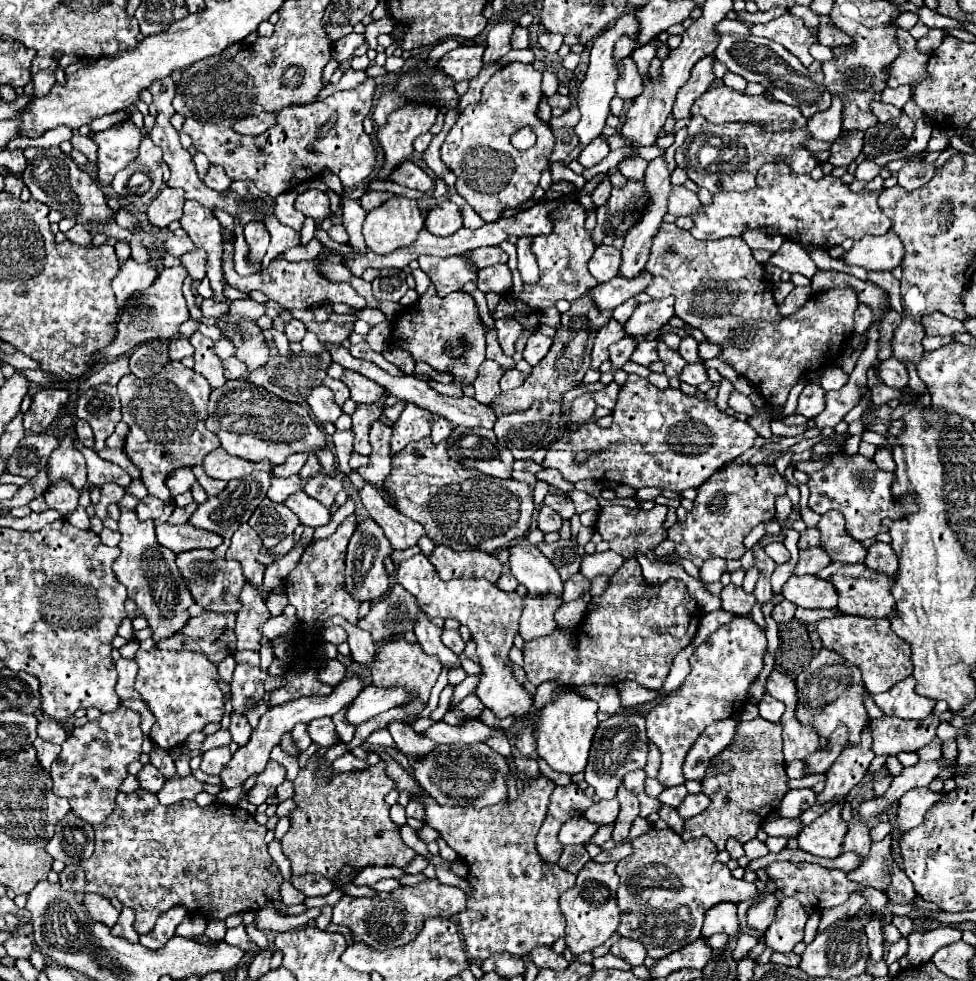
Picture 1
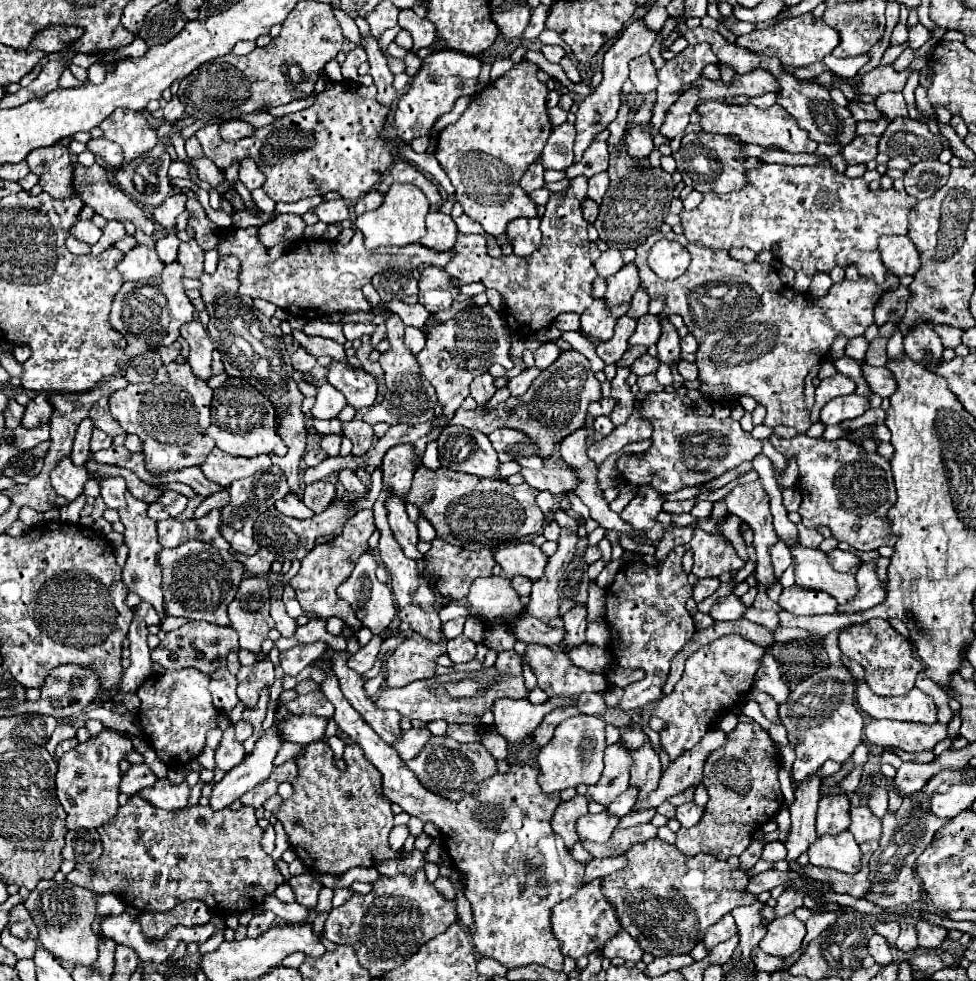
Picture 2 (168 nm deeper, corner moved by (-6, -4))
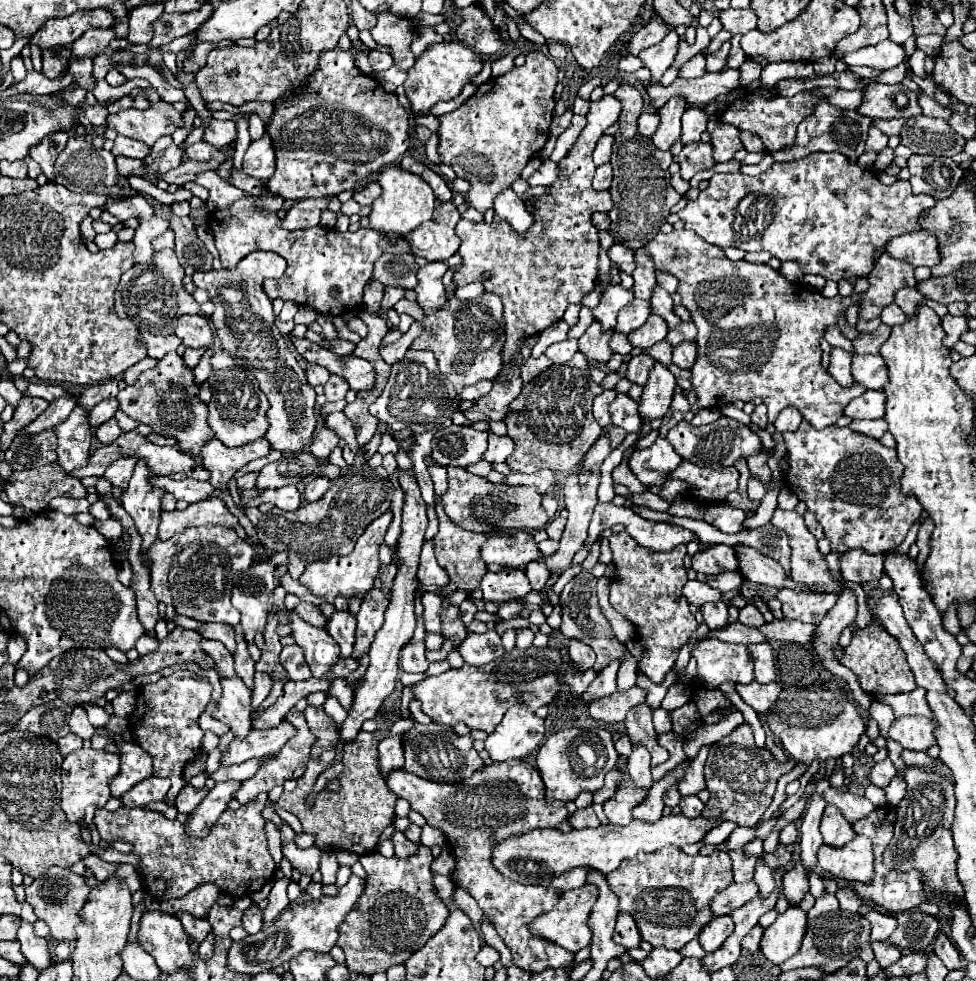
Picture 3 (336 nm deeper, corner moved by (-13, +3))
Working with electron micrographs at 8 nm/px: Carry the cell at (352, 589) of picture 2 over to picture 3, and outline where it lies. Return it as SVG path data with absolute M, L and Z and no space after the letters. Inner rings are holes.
M373 587L363 603L361 603L361 611L357 613L357 633L355 633L355 647L353 647L353 659L361 659L373 639L375 639L375 633L383 627L383 613L389 605L389 595L383 593L381 589Z

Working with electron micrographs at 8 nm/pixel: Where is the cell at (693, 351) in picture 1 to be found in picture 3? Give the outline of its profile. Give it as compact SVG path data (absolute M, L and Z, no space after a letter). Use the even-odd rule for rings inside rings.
M683 321L683 323L679 323L677 327L669 329L669 333L667 333L665 339L667 339L673 347L677 347L681 341L695 341L695 335L697 335L695 323L693 323L693 321Z

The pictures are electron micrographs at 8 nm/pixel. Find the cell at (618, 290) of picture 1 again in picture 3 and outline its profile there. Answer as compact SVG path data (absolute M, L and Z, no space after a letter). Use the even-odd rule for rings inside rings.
M593 323L583 337L579 339L579 351L585 355L589 367L595 367L597 363L607 363L611 359L611 349L609 349L609 339L611 339L611 331L601 333L599 325Z

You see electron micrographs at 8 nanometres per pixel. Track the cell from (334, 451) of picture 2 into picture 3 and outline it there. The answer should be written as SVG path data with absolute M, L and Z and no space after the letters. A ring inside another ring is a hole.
M343 411L331 413L325 423L337 433L339 439L343 439L343 441L351 447L353 453L359 453L359 451L357 451L357 449L359 449L359 443L357 443L357 439L355 439L355 427L353 427L353 423L345 417Z

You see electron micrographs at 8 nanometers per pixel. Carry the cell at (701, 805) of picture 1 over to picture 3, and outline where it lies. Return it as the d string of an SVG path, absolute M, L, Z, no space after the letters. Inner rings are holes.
M691 795L691 797L681 797L679 807L683 809L683 813L685 813L687 817L695 819L695 817L699 817L699 815L701 815L701 811L703 811L703 807L705 807L705 805L699 801L699 797Z

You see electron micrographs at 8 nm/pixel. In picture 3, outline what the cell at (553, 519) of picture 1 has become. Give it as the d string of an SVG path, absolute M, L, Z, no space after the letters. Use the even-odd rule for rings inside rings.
M555 517L555 519L551 519L551 521L545 525L545 531L547 531L549 539L555 539L555 541L559 541L559 539L561 539L561 535L563 535L565 523L567 523L567 521L565 521L563 517Z

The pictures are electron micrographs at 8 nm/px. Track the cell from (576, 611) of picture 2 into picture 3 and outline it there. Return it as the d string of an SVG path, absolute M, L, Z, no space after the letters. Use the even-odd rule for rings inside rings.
M577 639L569 641L569 659L573 659L573 663L571 663L573 671L587 671L595 663L593 649Z

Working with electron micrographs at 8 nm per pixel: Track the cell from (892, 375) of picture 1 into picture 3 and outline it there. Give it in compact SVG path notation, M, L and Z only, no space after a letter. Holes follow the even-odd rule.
M853 355L851 373L857 383L869 389L881 389L885 383L889 383L887 367L881 355Z

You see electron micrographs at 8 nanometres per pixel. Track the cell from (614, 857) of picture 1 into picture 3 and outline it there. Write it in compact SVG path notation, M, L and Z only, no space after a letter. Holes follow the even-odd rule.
M577 867L573 871L565 871L559 879L555 879L551 883L551 889L565 893L565 891L571 891L571 889L577 889L577 887L585 885L585 881L587 881L587 869L589 867Z

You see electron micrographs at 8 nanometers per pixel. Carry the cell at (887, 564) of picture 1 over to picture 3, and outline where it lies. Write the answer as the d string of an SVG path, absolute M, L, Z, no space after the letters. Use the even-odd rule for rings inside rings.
M845 589L845 591L841 593L837 605L835 605L835 607L825 615L825 619L817 625L817 637L815 637L815 641L813 641L813 649L815 649L815 653L817 653L819 661L821 661L821 665L823 665L829 673L833 673L835 677L843 679L843 681L849 685L851 693L853 693L853 701L855 701L857 705L861 705L861 709L867 711L867 709L871 707L871 703L873 703L871 695L867 695L867 693L861 689L861 685L859 685L857 677L853 675L853 671L841 667L839 661L835 659L835 655L833 655L833 649L839 645L839 635L841 635L841 631L855 621L855 609L857 609L857 599L855 599L855 595L853 595L849 589Z

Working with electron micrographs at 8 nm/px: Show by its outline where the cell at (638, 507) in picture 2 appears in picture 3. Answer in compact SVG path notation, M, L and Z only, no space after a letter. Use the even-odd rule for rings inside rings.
M657 437L651 447L635 451L629 461L631 471L643 485L663 485L669 471L675 469L679 463L681 457L665 437Z

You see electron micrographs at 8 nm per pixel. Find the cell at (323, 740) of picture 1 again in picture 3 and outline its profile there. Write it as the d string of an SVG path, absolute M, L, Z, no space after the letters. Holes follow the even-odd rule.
M285 721L279 727L273 727L269 731L253 729L245 739L233 739L229 743L229 747L221 753L221 765L237 765L253 757L273 755L287 743L287 739L293 733L295 733L293 725Z

